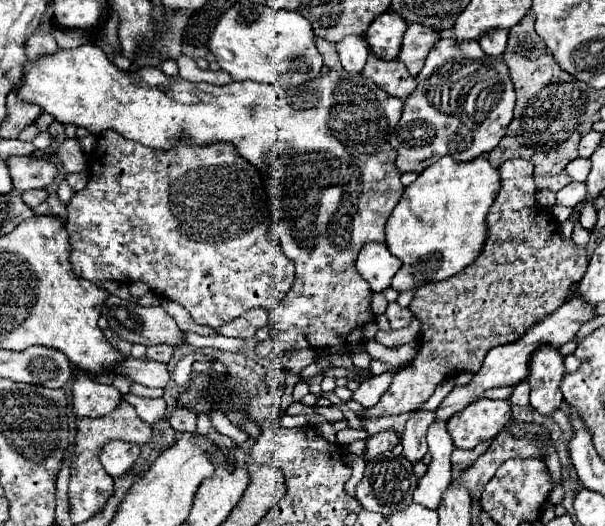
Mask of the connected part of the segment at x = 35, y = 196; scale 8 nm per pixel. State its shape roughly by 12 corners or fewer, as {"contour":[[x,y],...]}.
{"contour":[[26,191],[22,201],[34,209],[46,201],[46,191]]}

